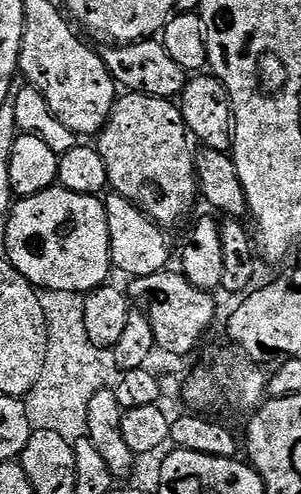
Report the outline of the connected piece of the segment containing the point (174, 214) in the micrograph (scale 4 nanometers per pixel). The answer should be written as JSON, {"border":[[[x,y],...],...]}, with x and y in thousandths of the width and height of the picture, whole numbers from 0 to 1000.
{"border":[[[415,186],[389,194],[359,247],[326,271],[326,300],[339,330],[352,330],[359,383],[382,397],[415,399],[422,407],[455,415],[522,455],[561,460],[558,455],[591,453],[658,409],[645,294],[605,241],[598,215],[581,202],[482,188]]]}

